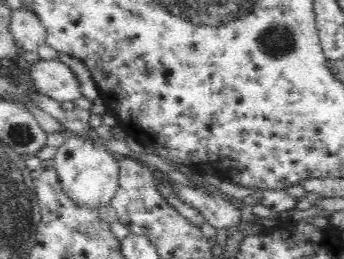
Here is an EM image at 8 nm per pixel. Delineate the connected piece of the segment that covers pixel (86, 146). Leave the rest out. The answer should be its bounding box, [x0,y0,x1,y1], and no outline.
[53,135,119,212]

